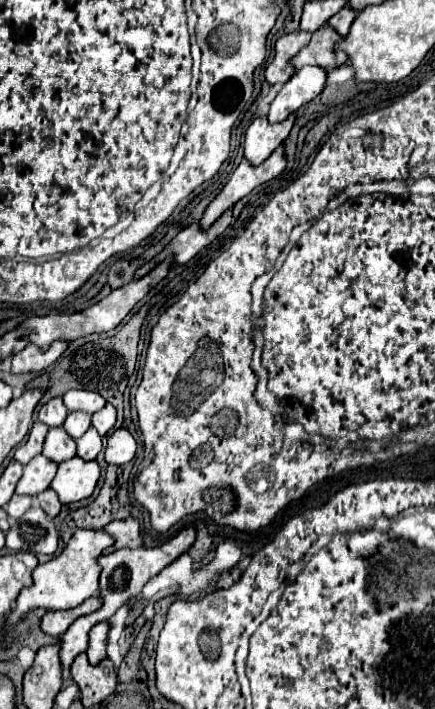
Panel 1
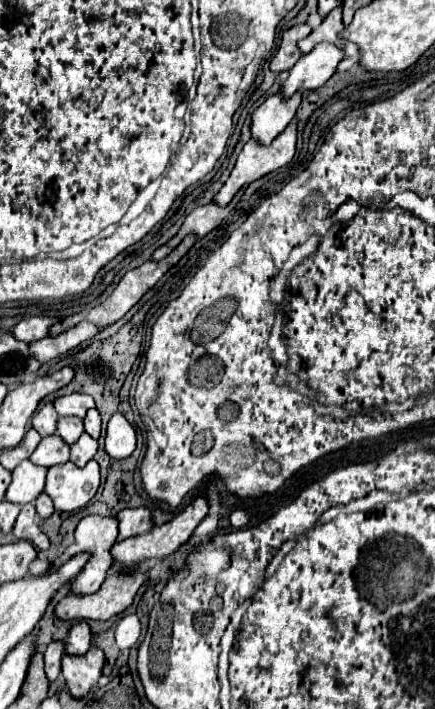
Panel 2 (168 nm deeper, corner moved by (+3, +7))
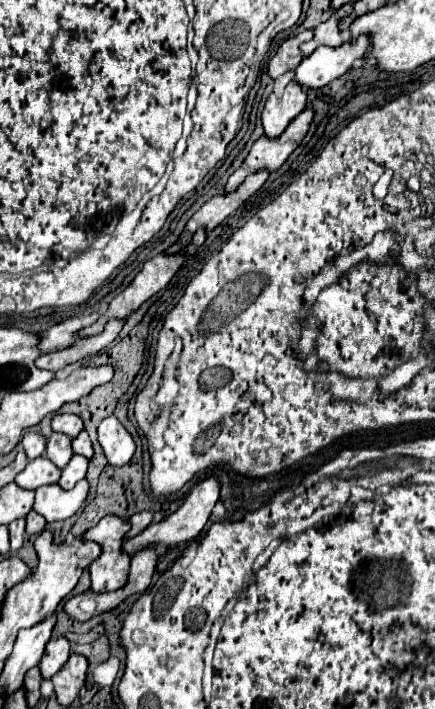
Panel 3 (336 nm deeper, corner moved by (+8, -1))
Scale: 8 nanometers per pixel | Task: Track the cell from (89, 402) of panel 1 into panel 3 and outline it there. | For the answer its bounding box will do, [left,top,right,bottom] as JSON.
[51,414,83,438]

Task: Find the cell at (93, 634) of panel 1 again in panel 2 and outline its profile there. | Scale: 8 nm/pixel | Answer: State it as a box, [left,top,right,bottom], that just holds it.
[64,622,90,654]

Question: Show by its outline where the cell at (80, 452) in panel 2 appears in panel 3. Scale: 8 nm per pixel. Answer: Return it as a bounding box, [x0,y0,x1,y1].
[59,456,89,490]

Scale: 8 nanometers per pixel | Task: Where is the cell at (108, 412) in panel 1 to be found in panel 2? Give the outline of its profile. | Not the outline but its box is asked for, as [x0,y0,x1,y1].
[84,408,102,440]

